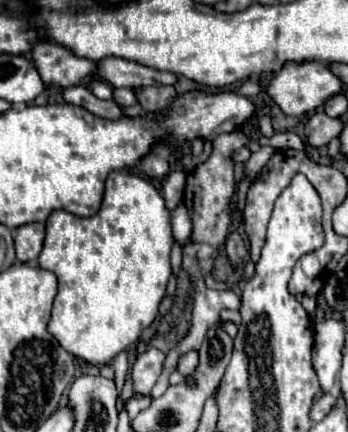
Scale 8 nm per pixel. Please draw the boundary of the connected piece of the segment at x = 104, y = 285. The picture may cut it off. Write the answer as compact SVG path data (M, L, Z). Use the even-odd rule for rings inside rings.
M113 171L107 177L105 197L97 215L83 219L61 209L53 211L47 219L45 243L39 255L39 267L53 271L59 279L59 293L47 331L65 351L89 365L107 365L113 361L121 351L135 345L141 333L155 321L171 277L171 245L171 217L163 197L149 181L125 171Z

